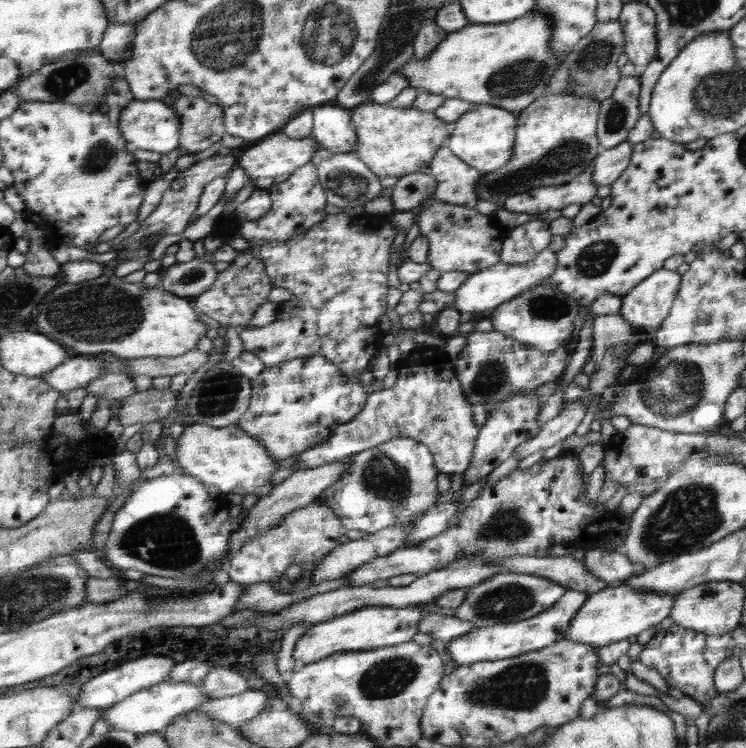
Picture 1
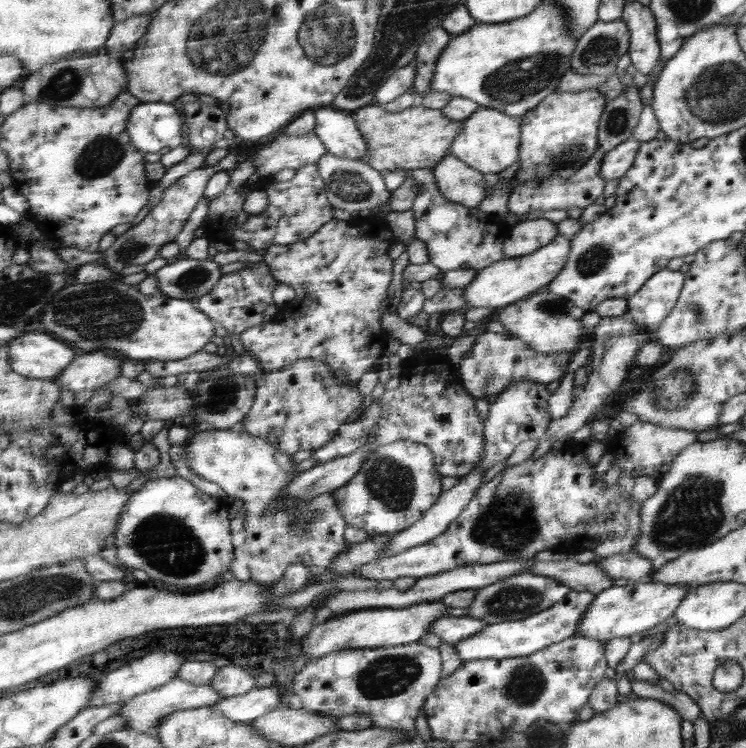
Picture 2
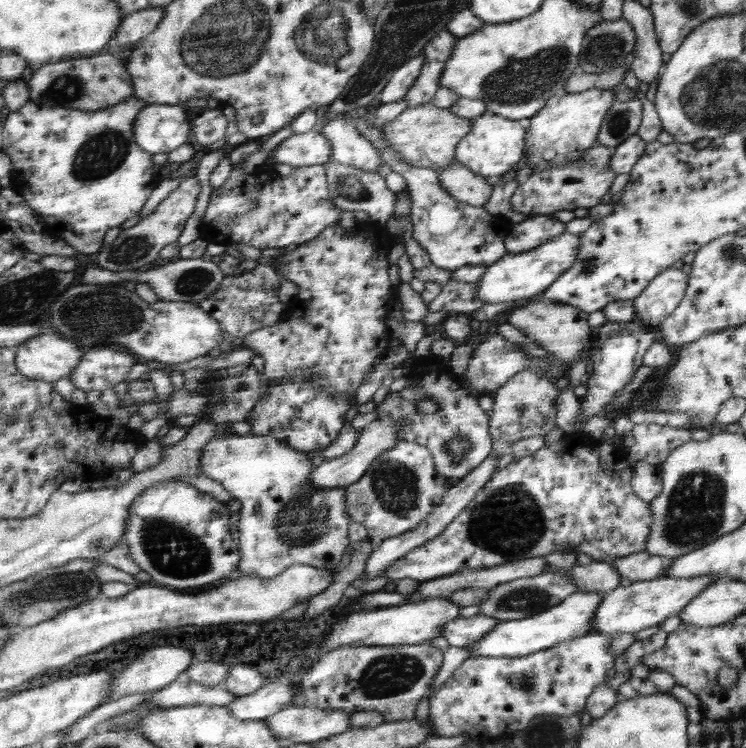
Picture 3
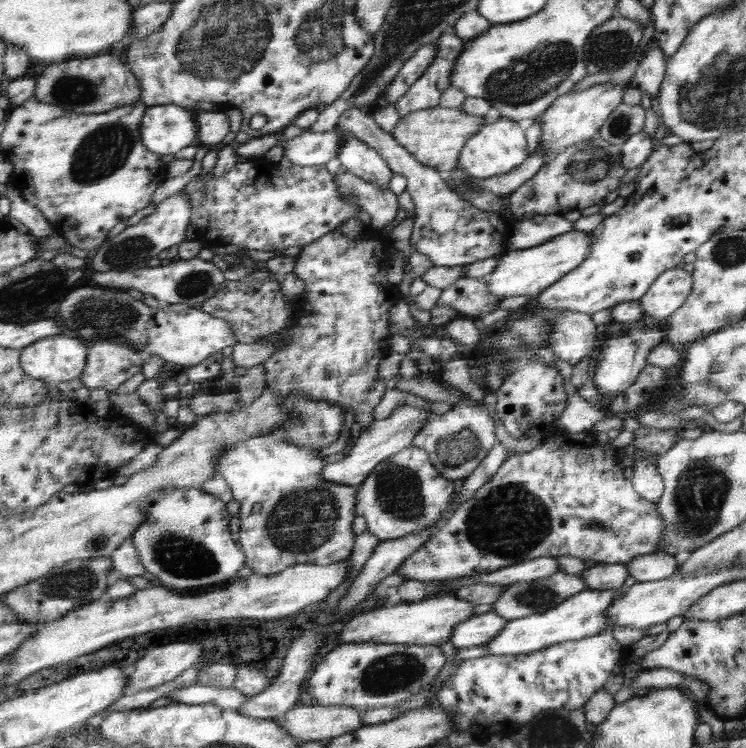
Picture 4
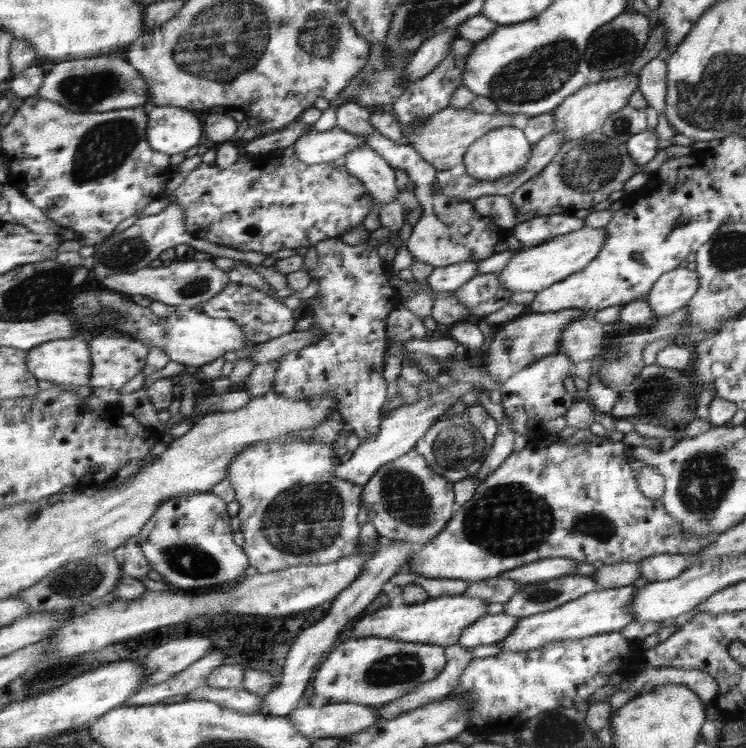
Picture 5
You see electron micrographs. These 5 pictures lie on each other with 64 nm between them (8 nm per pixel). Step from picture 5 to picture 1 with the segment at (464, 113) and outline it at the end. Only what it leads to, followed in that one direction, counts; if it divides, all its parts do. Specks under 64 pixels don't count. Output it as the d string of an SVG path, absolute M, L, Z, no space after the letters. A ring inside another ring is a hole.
M368 102L357 106L351 109L351 117L358 139L354 154L379 178L400 177L427 170L436 150L446 144L454 132L452 123L436 117L434 111L414 107L396 108L388 103L379 105Z

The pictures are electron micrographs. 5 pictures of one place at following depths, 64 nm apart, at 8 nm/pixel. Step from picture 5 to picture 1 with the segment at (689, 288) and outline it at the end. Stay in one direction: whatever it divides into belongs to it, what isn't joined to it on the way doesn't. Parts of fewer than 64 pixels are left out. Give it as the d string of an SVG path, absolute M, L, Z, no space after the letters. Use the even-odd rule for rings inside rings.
M662 268L640 282L630 293L622 296L622 306L620 306L619 313L630 325L634 326L634 328L639 328L648 339L651 339L662 322L666 320L668 313L671 312L670 306L674 304L682 282L682 276L678 272Z

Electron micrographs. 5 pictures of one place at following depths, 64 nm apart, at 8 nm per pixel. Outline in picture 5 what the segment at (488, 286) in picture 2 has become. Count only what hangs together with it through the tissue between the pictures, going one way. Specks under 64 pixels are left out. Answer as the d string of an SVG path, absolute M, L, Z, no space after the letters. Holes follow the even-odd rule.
M584 227L553 238L548 242L530 246L521 252L517 251L512 256L512 260L498 272L498 281L502 287L506 287L512 292L534 291L537 293L545 290L549 286L570 277L571 274L586 269L599 256L604 242L607 242L607 236L607 230L604 227Z

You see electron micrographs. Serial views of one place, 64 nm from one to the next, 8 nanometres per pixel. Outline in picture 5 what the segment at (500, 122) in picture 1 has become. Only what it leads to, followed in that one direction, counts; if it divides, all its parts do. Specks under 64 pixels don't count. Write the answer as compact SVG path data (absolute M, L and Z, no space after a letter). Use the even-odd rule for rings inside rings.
M502 126L502 128L492 130L471 145L464 154L463 163L467 176L494 182L499 181L500 178L508 178L520 173L531 160L533 152L534 147L530 145L522 129L516 126Z

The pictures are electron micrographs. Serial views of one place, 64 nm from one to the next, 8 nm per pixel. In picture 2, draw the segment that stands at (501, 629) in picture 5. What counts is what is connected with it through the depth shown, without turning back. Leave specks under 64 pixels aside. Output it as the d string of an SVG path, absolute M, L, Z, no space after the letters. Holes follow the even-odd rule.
M444 616L436 621L434 625L431 625L431 632L439 636L443 642L455 645L474 636L474 634L482 632L488 625L486 621L474 619L470 616Z

